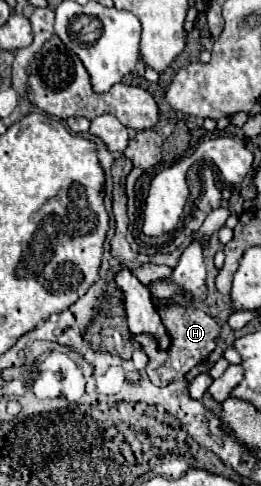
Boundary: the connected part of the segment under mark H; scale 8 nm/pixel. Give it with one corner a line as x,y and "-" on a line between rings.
176,302
160,306
158,314
162,318
162,324
166,326
168,336
170,336
170,348
160,350
158,340
152,334
140,334
136,338
132,336
132,340
138,342
144,348
144,352
148,354
146,372
148,372
152,384
166,386
166,384
182,378
186,372
190,372
196,364
200,364
216,348
216,340
220,338
220,326
206,312
198,312
198,308
182,306

